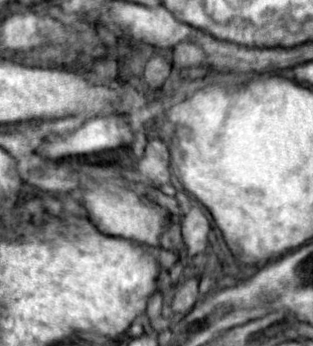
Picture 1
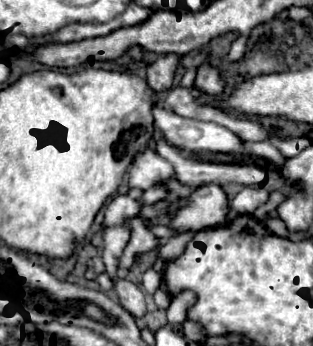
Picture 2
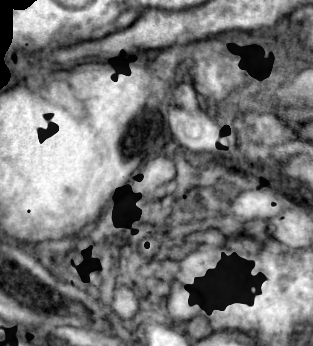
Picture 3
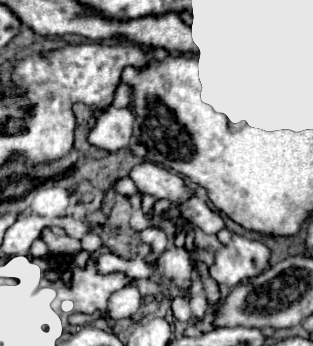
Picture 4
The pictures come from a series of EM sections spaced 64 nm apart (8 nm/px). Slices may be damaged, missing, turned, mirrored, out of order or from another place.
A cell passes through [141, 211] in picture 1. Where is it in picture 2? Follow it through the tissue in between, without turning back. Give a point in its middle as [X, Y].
[208, 205]

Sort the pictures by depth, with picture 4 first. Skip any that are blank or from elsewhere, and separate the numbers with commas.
4, 3, 2, 1

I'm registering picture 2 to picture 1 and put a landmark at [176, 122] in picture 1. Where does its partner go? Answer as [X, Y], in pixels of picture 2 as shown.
[123, 113]

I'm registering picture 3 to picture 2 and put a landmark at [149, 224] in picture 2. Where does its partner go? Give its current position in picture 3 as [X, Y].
[147, 225]

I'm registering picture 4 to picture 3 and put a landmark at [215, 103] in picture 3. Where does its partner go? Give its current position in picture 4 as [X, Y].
[93, 102]

